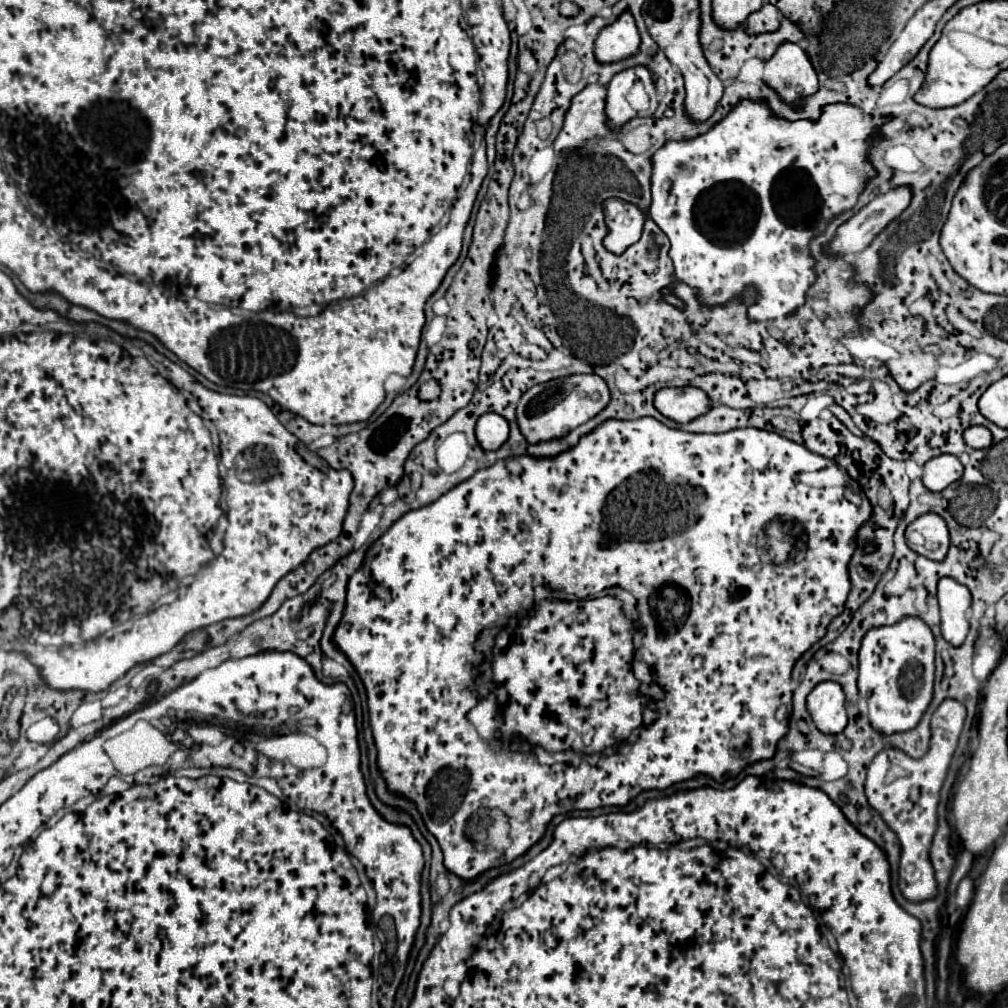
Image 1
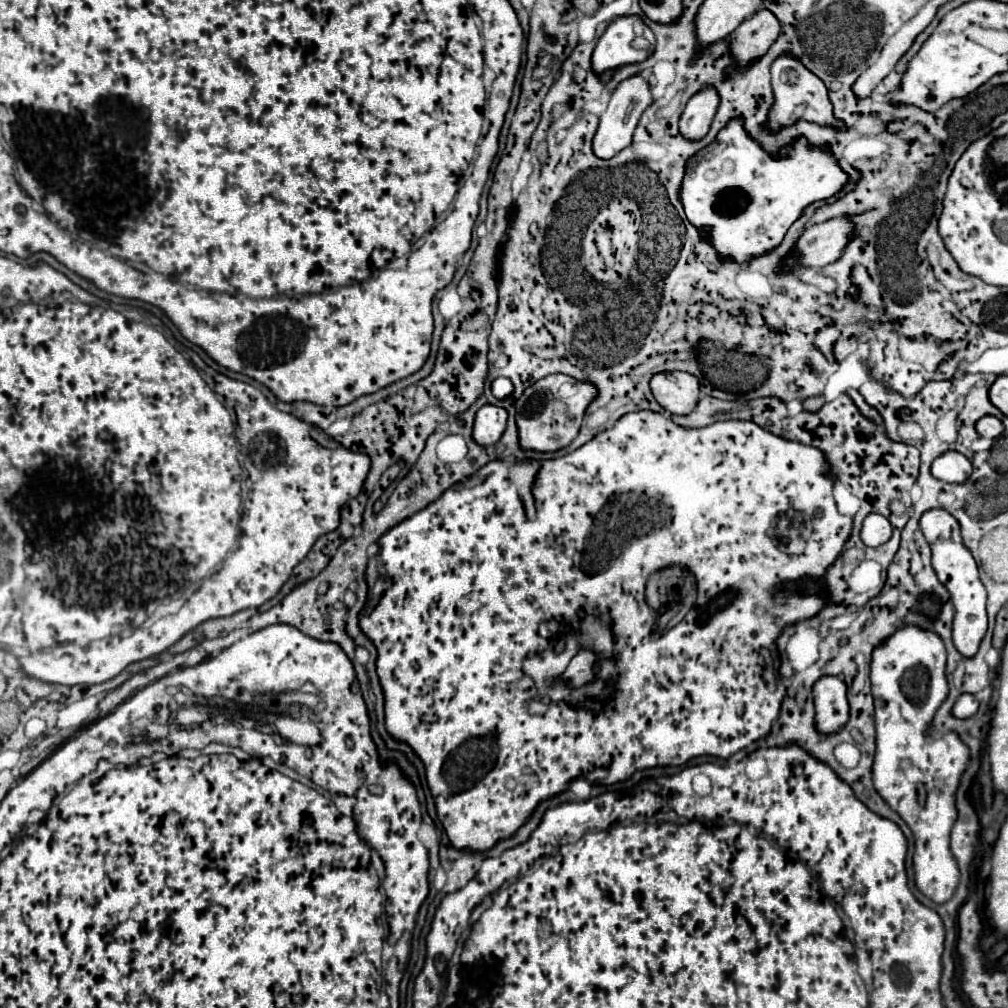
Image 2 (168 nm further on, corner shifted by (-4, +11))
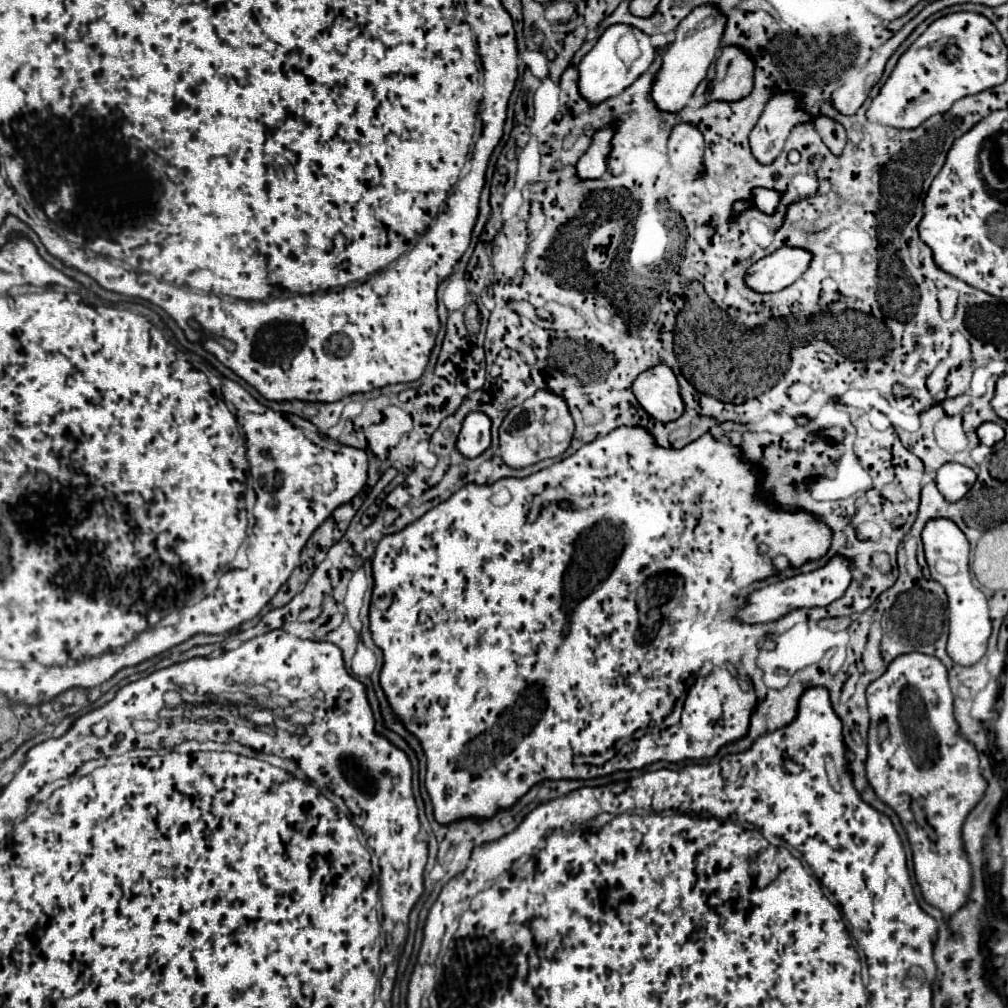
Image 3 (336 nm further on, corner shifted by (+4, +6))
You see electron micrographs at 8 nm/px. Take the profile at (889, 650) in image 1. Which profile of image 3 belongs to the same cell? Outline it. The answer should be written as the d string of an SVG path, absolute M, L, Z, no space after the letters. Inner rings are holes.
M902 653L884 675L868 685L866 699L870 711L868 783L876 797L894 809L908 833L924 901L952 915L966 903L972 883L960 829L968 811L982 799L986 781L980 775L974 745L956 733L946 667L932 655ZM924 825L932 829L929 837Z

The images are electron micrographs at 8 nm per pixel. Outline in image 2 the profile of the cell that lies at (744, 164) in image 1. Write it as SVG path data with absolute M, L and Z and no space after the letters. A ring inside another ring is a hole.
M736 118L728 122L712 146L690 160L680 198L694 226L712 226L708 236L724 260L748 262L750 256L762 256L776 248L808 204L834 196L846 180L848 176L830 152L814 148L804 138L786 146L780 160L770 158L746 134L742 118Z

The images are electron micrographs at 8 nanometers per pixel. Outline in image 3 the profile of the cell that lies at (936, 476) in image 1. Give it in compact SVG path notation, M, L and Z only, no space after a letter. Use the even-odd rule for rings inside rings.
M944 463L936 471L936 487L948 501L958 501L976 481L976 473L960 463Z

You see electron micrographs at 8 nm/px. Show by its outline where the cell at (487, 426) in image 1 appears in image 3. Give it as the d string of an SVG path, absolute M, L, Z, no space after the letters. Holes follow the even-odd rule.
M482 411L470 413L464 419L462 431L456 441L458 451L468 459L482 455L490 447L490 425L492 425L492 421L486 413L482 413Z

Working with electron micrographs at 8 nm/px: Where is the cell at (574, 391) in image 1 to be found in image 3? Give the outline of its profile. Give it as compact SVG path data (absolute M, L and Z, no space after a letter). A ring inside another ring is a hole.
M540 389L530 399L510 409L504 417L500 427L500 453L506 465L522 469L542 459L562 455L570 447L572 433L574 421L566 401L548 389Z

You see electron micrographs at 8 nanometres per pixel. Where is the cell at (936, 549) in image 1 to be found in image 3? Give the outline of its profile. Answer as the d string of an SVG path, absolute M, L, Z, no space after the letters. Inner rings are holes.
M930 519L922 529L922 543L924 543L930 575L934 581L938 581L946 589L946 595L948 595L948 611L950 611L948 655L958 665L964 665L964 667L974 665L986 653L988 637L992 633L992 623L988 615L986 597L980 589L972 585L972 579L970 579L968 539L950 519Z

